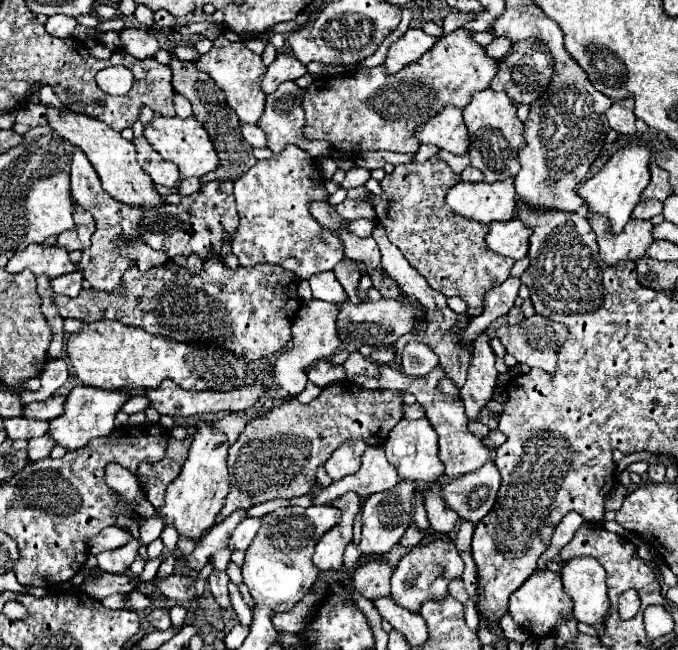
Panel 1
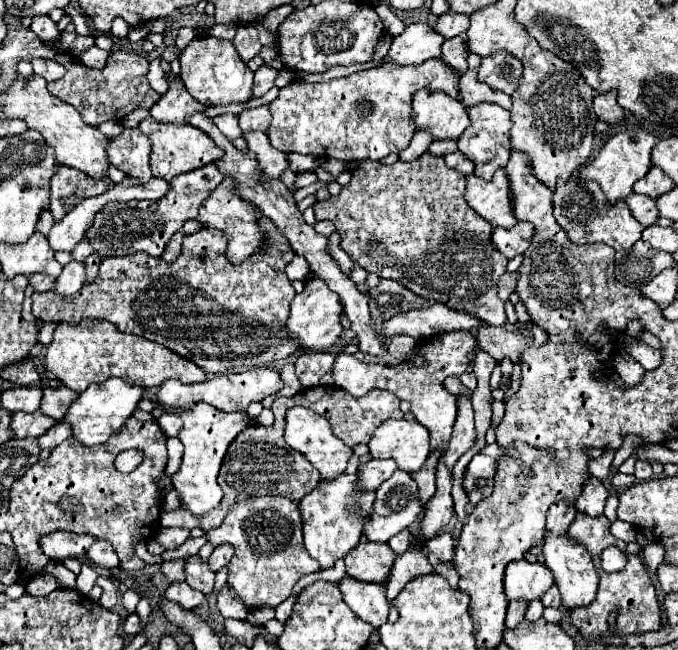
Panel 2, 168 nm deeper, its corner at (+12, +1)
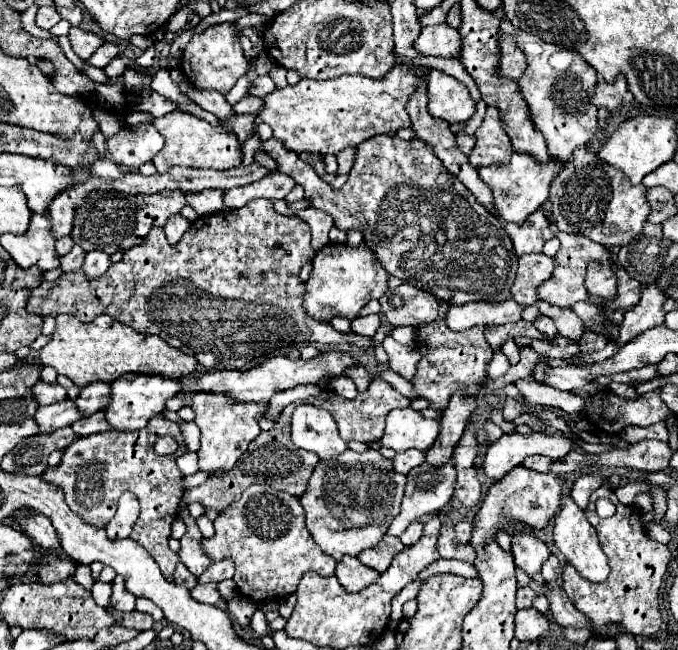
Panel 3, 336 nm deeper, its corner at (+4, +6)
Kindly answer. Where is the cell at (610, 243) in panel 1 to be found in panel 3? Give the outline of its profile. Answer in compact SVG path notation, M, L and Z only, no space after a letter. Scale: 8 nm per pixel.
M578 148L568 166L552 180L552 220L560 232L582 234L606 248L620 248L636 238L648 220L650 206L646 192L648 190L642 184L632 186L630 178L620 174L620 170L600 162L596 152Z

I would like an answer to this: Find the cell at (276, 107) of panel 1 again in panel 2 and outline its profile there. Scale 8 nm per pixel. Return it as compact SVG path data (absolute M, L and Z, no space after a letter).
M270 103L254 107L254 109L244 109L238 115L238 121L240 121L240 129L244 133L248 133L248 131L262 131L262 133L266 133L268 131L268 123L272 121Z

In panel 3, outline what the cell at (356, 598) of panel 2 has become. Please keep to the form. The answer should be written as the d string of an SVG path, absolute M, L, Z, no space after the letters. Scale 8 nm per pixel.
M344 556L334 570L334 576L348 592L360 592L368 584L372 584L380 574L368 566L364 566L358 558Z

